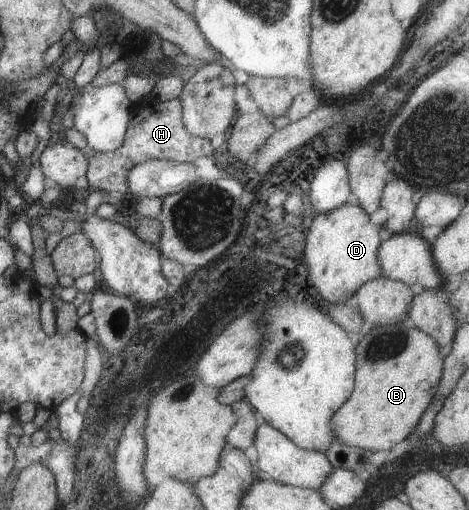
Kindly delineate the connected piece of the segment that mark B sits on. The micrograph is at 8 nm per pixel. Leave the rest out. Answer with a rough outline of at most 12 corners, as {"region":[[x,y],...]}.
{"region":[[414,326],[356,346],[336,439],[377,452],[409,438],[444,366]]}

